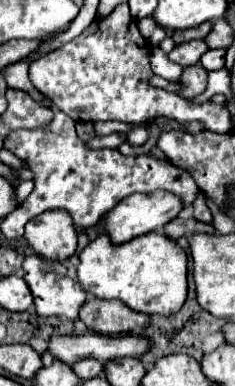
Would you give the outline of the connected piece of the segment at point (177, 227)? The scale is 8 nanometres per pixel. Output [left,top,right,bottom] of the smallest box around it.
[164,219,214,239]

